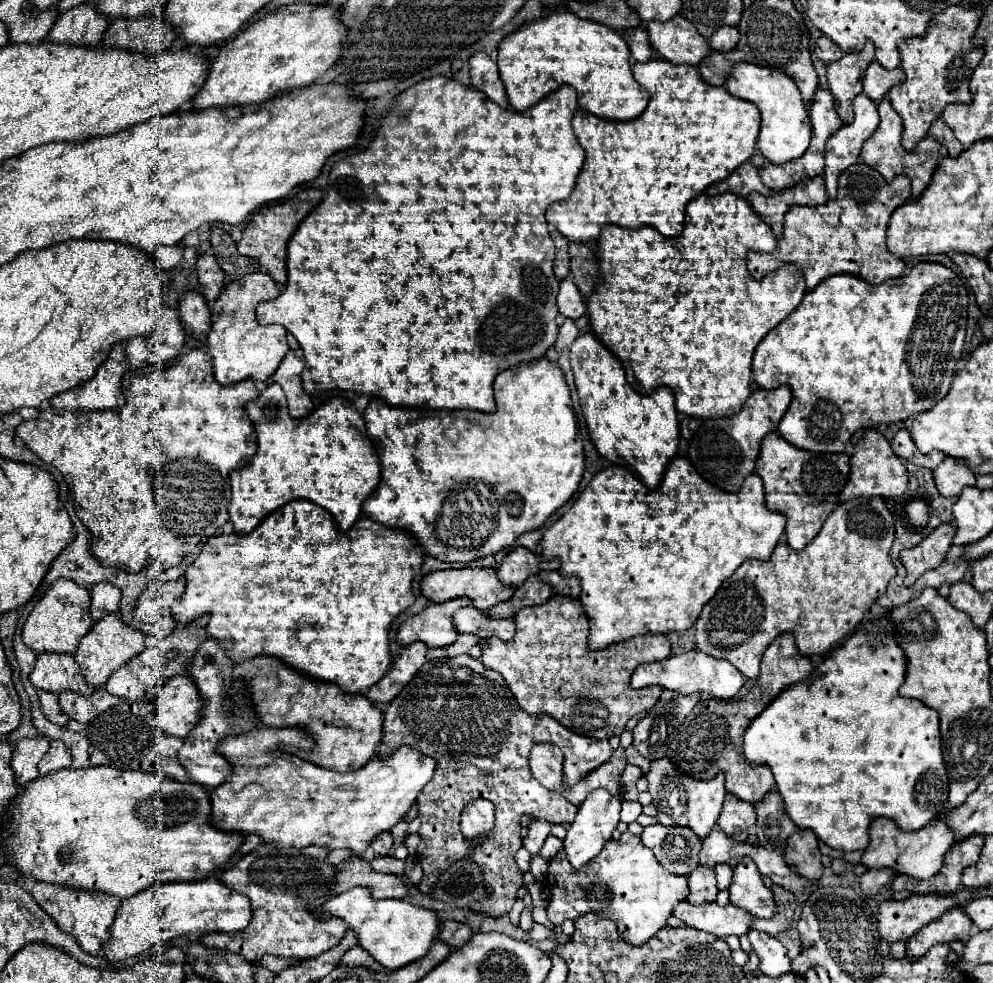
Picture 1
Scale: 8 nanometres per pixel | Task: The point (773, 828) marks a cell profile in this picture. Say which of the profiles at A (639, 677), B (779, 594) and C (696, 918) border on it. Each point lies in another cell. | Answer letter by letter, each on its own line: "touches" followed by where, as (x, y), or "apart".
A: apart
B: apart
C: apart

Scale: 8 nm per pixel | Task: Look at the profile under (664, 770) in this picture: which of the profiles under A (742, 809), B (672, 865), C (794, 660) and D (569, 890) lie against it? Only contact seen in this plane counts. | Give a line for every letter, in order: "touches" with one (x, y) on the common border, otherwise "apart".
A: touches (720, 810)
B: touches (681, 825)
C: touches (697, 777)
D: apart

